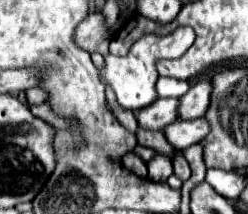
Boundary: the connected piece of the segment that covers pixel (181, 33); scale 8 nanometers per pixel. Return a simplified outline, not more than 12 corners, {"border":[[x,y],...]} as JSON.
{"border":[[194,30],[148,34],[100,72],[122,108],[158,98],[156,62],[180,58]]}

